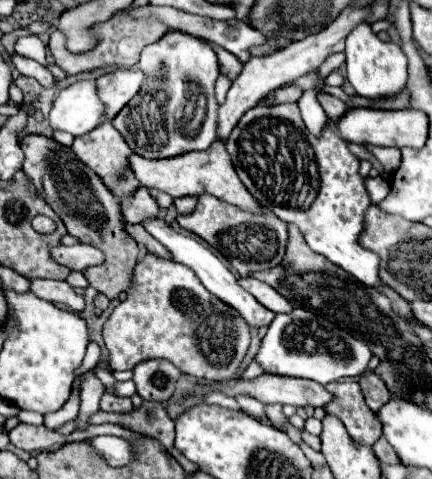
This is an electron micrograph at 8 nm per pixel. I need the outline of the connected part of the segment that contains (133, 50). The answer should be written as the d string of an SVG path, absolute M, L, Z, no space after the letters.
M113 16L107 22L101 22L97 26L93 26L89 32L91 36L95 36L97 44L95 48L91 48L89 52L83 54L73 54L65 48L65 40L61 42L61 38L55 38L55 30L51 32L49 38L49 52L55 60L55 64L65 72L65 74L79 74L79 72L87 72L93 68L103 68L103 66L119 66L119 68L131 68L139 62L139 54L143 50L145 44L151 44L155 40L159 40L165 34L167 26L155 20L129 20L129 18L121 18L121 16Z

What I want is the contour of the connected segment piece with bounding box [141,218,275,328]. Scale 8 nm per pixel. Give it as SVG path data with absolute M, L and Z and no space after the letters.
M161 218L143 220L141 224L143 224L143 228L145 228L151 236L155 236L155 240L159 240L159 242L169 250L171 260L175 260L175 262L185 264L187 268L191 268L191 270L197 274L197 278L203 282L203 286L205 286L211 294L215 294L217 298L225 300L225 304L233 306L233 308L247 320L249 326L257 326L257 328L259 328L259 326L271 324L271 320L275 318L275 314L273 314L271 310L267 310L265 306L261 306L249 292L245 292L245 290L239 286L235 274L233 274L209 248L201 246L197 240L193 240L193 238L181 234L181 232L175 232L175 230L173 230L165 220L161 220Z

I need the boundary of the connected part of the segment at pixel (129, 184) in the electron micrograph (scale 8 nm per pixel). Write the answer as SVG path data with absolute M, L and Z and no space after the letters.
M109 120L105 124L99 124L93 132L87 132L85 136L77 136L71 148L73 148L73 152L77 154L77 158L83 164L87 164L91 170L95 170L99 174L99 178L107 184L107 188L115 196L123 198L125 194L129 194L135 188L139 188L139 182L135 180L133 172L129 172L129 166L127 166L127 158L131 154L131 148L125 144L123 136L111 126Z

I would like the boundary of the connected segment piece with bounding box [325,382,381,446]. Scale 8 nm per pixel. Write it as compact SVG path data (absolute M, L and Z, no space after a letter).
M331 382L325 386L335 394L335 400L325 406L327 414L335 414L345 424L349 436L357 444L373 446L381 436L377 414L365 404L357 382Z

